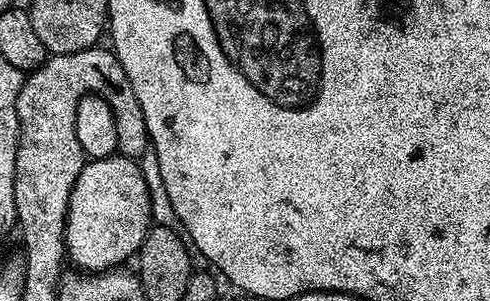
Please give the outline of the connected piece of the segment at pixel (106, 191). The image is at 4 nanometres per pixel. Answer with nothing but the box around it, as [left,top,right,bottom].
[65,153,151,273]

